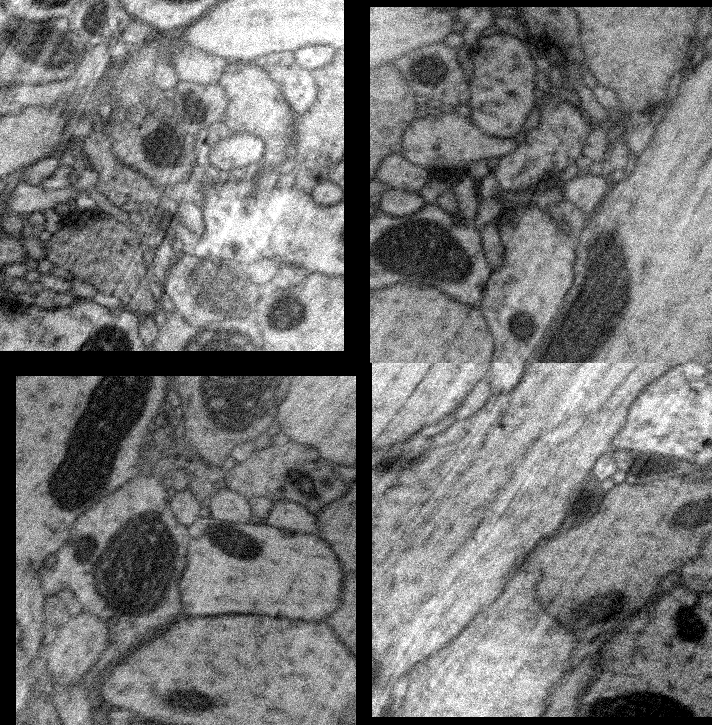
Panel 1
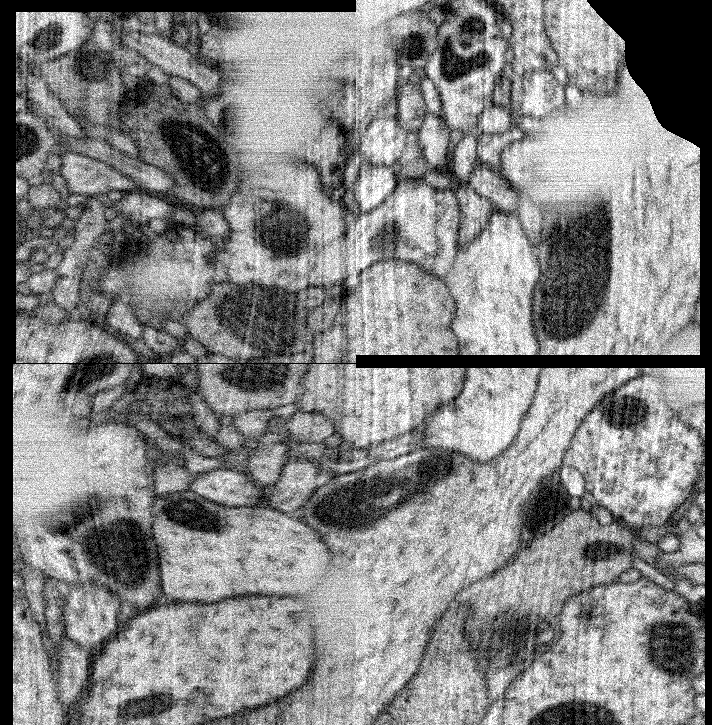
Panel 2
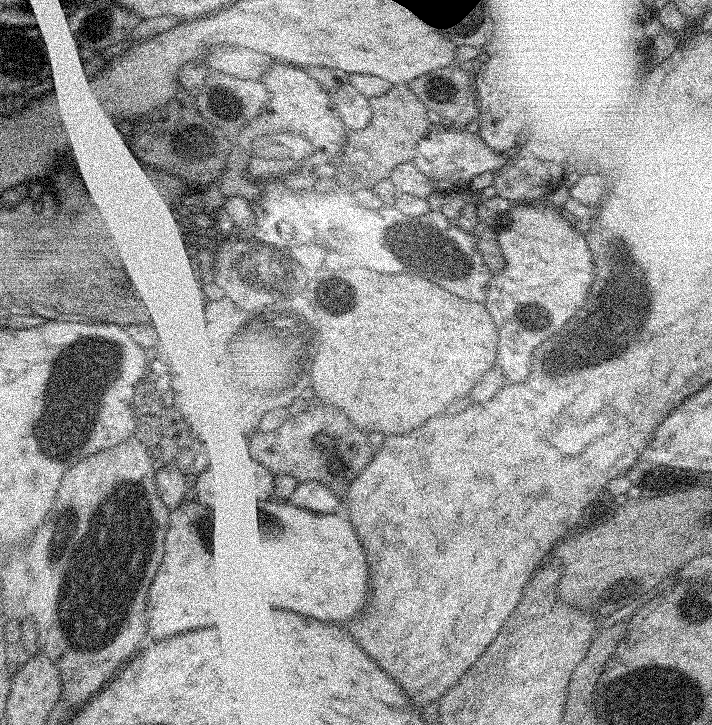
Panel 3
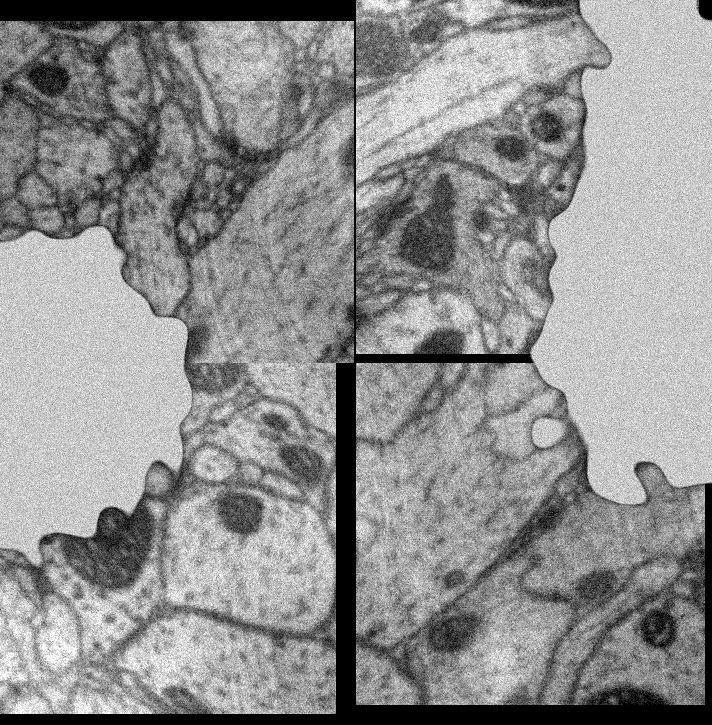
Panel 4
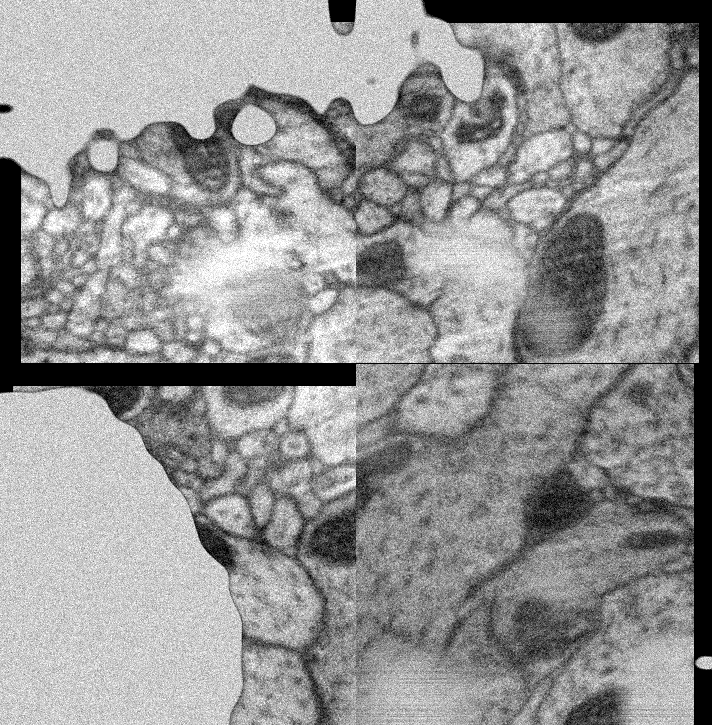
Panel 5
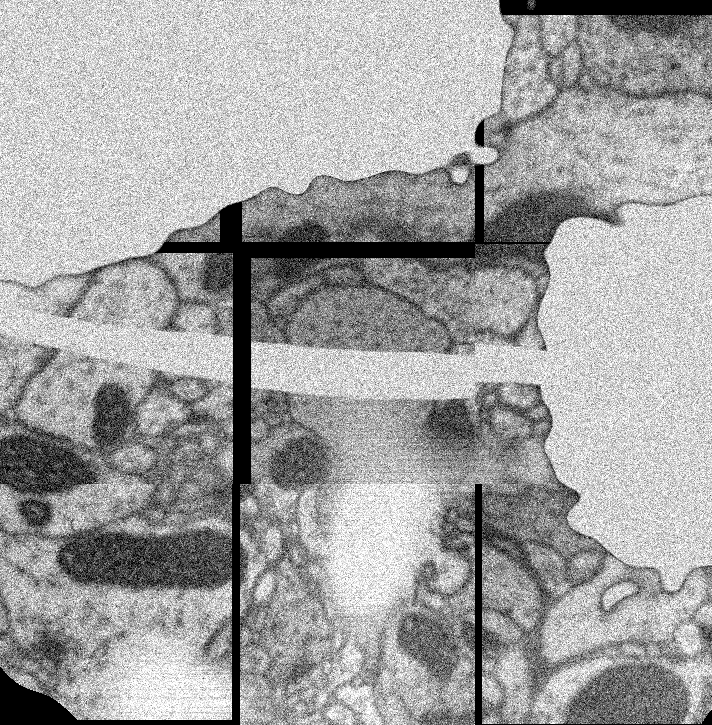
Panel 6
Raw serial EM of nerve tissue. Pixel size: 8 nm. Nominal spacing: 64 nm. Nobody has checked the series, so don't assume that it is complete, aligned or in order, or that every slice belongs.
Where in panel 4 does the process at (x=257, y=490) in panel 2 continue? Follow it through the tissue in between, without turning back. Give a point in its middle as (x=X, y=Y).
(x=213, y=464)

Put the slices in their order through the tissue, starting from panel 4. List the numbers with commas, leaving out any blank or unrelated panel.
4, 3, 1, 6, 5, 2

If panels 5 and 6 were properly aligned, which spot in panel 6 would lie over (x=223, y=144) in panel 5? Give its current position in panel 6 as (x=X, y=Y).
(x=456, y=636)

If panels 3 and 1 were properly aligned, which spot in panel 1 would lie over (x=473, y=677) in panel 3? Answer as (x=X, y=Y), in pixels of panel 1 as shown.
(x=448, y=649)

